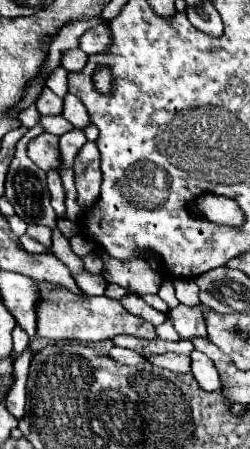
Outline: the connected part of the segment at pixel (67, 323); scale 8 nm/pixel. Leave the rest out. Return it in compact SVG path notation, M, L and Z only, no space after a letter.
M34 281L34 285L38 287L38 293L40 293L40 301L36 309L38 313L36 335L38 337L44 337L52 343L58 343L58 341L100 343L120 333L144 337L144 339L158 339L152 323L130 315L116 299L110 299L106 295L104 297L90 297L90 295L78 297L78 293L66 293L66 289L58 289L58 285L46 285L46 281Z

